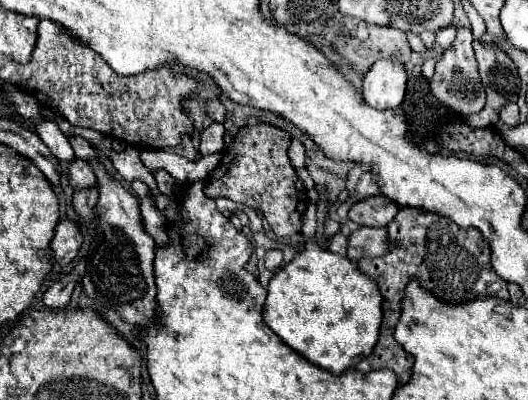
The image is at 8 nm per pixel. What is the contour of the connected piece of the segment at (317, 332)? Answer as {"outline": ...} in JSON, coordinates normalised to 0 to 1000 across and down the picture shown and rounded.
{"outline":[[[583,513],[572,543],[572,583],[580,593],[580,625],[561,640],[549,660],[542,660],[530,680],[519,685],[508,715],[508,740],[500,755],[500,805],[511,825],[553,875],[572,885],[583,905],[598,910],[602,920],[621,925],[625,935],[648,935],[663,915],[670,920],[682,895],[697,890],[716,850],[716,820],[723,805],[723,765],[720,765],[720,730],[705,695],[689,690],[674,660],[659,645],[629,635],[598,615],[595,585],[600,573],[598,518]]]}

